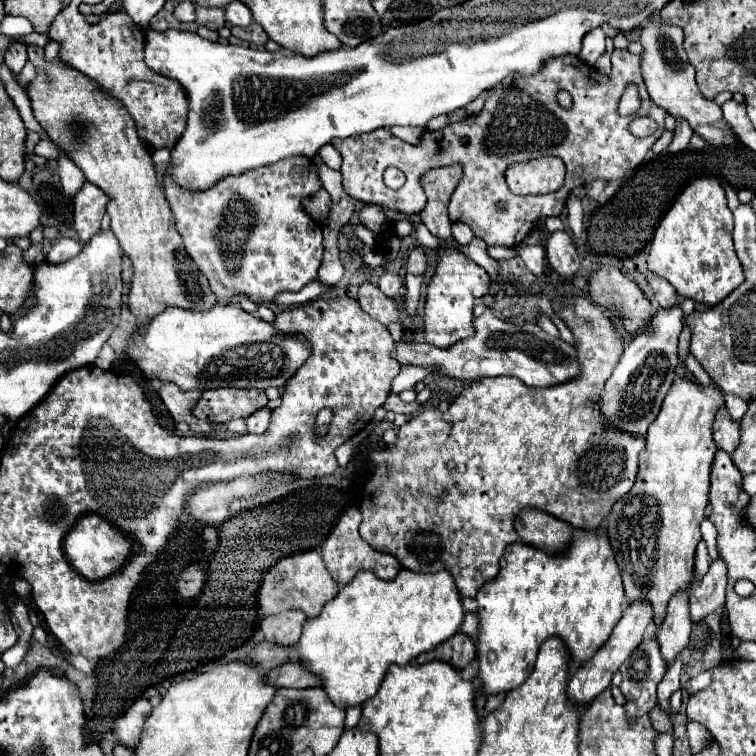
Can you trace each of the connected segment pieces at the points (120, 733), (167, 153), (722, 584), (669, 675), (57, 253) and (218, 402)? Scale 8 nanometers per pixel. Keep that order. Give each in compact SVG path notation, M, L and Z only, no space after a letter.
M146 698L136 700L132 704L132 708L128 708L128 712L122 714L120 718L116 718L116 722L114 722L116 740L126 748L136 748L140 742L142 724L146 722L150 712L152 712L152 706Z
M161 148L154 153L152 153L152 160L154 162L154 167L157 174L160 174L160 178L162 178L162 174L167 168L171 157L171 151L167 148Z
M718 558L710 564L710 570L706 576L692 586L690 596L690 616L692 622L702 622L710 612L720 608L724 604L724 592L726 592L728 576L724 572L724 562Z
M682 654L676 656L676 660L672 662L672 666L666 670L662 682L658 684L658 704L664 712L670 714L670 708L668 708L668 700L672 696L672 692L680 690L680 672L682 672Z
M58 238L54 242L54 246L50 248L48 256L46 256L46 262L48 264L60 264L60 262L66 262L68 258L76 256L78 252L82 250L82 244L72 240L72 238Z
M218 388L202 392L200 400L192 408L196 418L208 422L228 422L234 418L248 418L252 412L264 408L268 402L264 390L240 390L240 388Z

